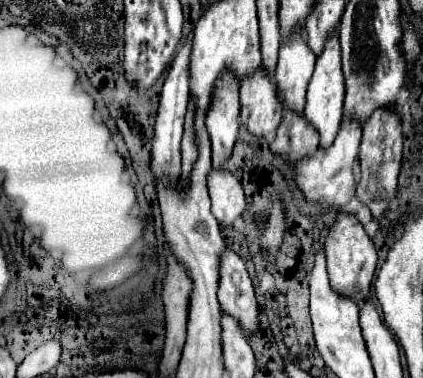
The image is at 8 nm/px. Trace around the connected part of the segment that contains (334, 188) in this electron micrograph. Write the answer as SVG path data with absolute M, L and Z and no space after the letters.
M344 118L340 124L340 132L330 148L318 148L314 154L310 154L310 158L302 158L298 162L296 182L308 202L318 204L320 200L324 200L324 204L328 206L344 208L354 198L356 194L354 162L358 158L360 140L362 140L362 124L354 118Z

